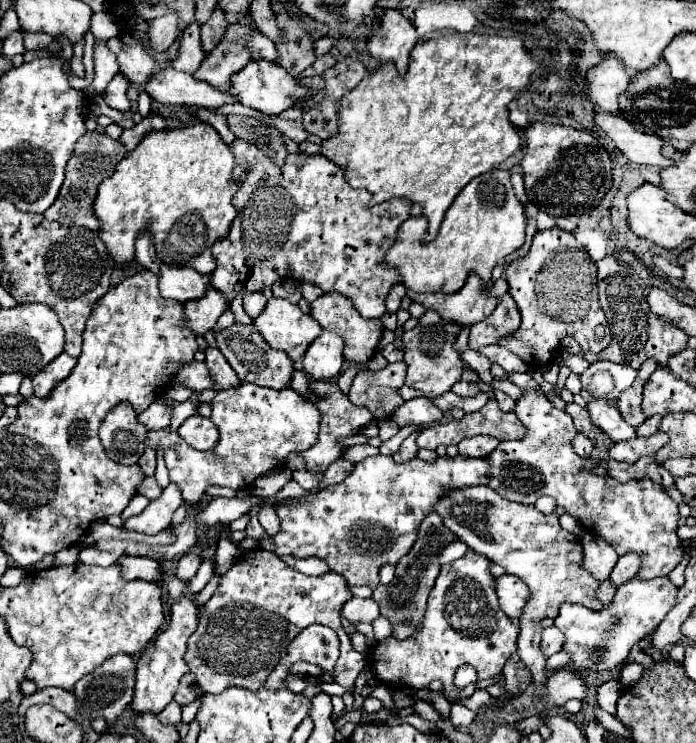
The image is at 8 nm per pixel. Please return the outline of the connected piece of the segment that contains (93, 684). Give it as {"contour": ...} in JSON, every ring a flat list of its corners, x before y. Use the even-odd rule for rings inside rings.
{"contour":[[116,654,114,658,108,658,98,670,86,674,72,690,72,694,78,700,78,714,84,720,96,720,104,718,108,726,112,726,118,716,124,712,124,708,132,702,134,696,134,674,136,674,136,664,134,658,128,654]]}

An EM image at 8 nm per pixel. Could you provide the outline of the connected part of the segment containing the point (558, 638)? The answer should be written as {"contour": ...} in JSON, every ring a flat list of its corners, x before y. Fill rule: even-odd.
{"contour":[[550,626,550,628,544,628,542,632,542,638,540,638,540,650,546,658,550,658,552,654,560,652,564,646,564,634,556,628,556,626]]}

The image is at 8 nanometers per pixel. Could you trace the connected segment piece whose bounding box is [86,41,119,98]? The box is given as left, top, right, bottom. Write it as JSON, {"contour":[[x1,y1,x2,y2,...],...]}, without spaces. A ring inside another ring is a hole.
{"contour":[[99,42,94,46,94,79,86,88,86,95,93,98,103,94,112,78,119,73,119,65,114,53,106,46,106,42]]}

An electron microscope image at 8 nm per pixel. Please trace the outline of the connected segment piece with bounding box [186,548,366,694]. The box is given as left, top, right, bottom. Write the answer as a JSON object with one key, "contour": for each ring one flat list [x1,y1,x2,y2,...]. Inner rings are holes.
{"contour":[[264,548,248,550,234,562,234,566,224,576,220,576,214,596,200,608,198,628,188,638,186,664,196,676,200,690,206,694,220,694,228,686,242,686,254,692,266,682,268,674,274,670,278,660,286,654,286,648,294,640,294,636,298,636,310,624,324,624,336,632,340,643,338,664,329,673,340,686,352,688,356,676,366,666,366,658,362,658,362,654,352,648,351,639,342,628,340,615,348,598,352,598,352,592,348,590,348,584,340,574,326,572,322,576,306,576,290,568,276,554]]}

